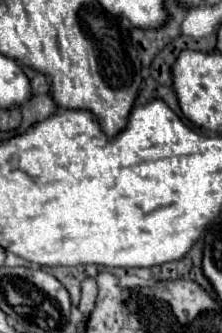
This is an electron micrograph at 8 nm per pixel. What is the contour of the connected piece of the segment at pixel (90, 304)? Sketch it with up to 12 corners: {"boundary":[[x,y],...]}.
{"boundary":[[93,277],[81,283],[81,309],[83,317],[95,307],[97,283]]}

